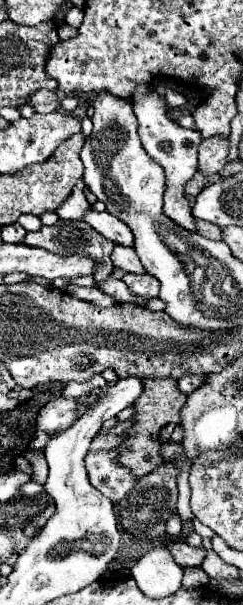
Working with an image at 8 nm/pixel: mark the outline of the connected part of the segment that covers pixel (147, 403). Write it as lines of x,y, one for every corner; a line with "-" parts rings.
171,377
165,379
143,379
143,393
139,395
139,399
135,399
135,413
133,413
133,425
127,429
127,439
123,439
119,443
119,465
123,467
131,467
135,477
143,477
147,473
151,473
155,467
159,467
163,463
161,457
161,443
157,441
159,431
169,425
169,423
180,423
179,411
185,405
185,395
177,389
177,381

